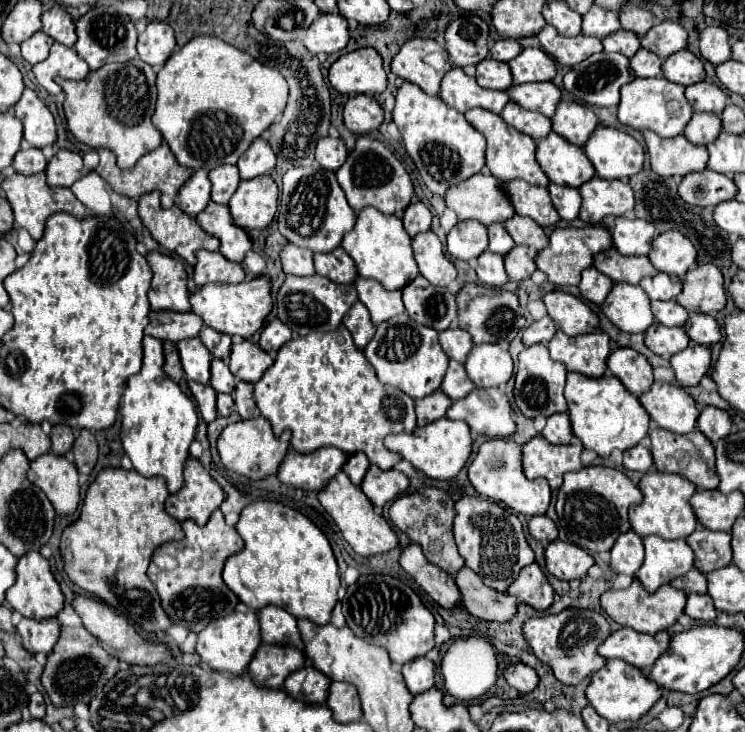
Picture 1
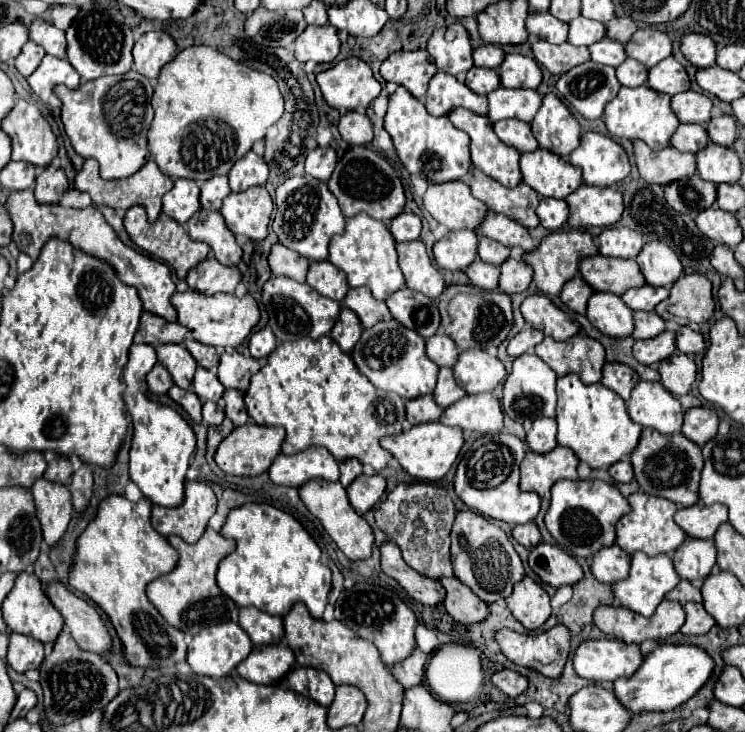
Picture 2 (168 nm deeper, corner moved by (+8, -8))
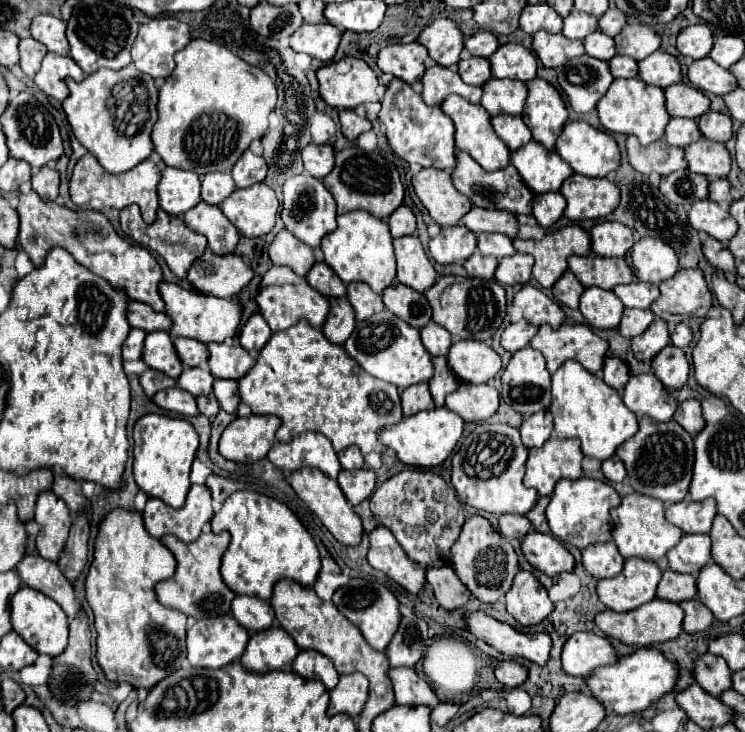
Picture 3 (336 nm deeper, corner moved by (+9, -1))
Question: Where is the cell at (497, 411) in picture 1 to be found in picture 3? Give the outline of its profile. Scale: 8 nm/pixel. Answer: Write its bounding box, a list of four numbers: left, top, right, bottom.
[446,383,498,421]

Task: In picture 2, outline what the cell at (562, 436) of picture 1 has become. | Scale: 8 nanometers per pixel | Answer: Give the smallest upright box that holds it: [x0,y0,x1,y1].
[527,418,557,452]

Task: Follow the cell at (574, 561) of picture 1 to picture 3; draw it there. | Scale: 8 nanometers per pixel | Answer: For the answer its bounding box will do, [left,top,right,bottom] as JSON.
[522,531,574,577]

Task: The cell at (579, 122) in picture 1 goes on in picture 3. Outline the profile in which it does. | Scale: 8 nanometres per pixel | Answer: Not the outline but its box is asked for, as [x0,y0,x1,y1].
[524,79,568,149]

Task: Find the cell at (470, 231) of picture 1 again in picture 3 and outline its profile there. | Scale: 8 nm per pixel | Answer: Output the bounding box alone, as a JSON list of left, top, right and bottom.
[430,225,476,263]

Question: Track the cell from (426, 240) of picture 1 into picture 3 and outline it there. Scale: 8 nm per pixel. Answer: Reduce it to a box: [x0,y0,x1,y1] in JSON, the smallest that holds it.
[394,235,436,293]

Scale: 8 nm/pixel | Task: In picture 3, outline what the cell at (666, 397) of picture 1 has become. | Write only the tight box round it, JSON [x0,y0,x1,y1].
[622,373,678,421]

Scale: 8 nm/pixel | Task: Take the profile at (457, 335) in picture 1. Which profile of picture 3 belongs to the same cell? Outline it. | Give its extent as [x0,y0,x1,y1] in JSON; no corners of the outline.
[422,321,452,353]

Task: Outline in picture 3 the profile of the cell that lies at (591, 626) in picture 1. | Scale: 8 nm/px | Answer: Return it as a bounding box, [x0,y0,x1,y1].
[464,611,552,665]

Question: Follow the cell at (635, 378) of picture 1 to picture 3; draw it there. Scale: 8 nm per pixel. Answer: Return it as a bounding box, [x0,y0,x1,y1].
[602,357,630,391]

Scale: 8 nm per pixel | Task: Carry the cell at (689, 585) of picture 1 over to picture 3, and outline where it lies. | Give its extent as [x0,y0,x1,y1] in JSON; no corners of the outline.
[658,569,696,603]

